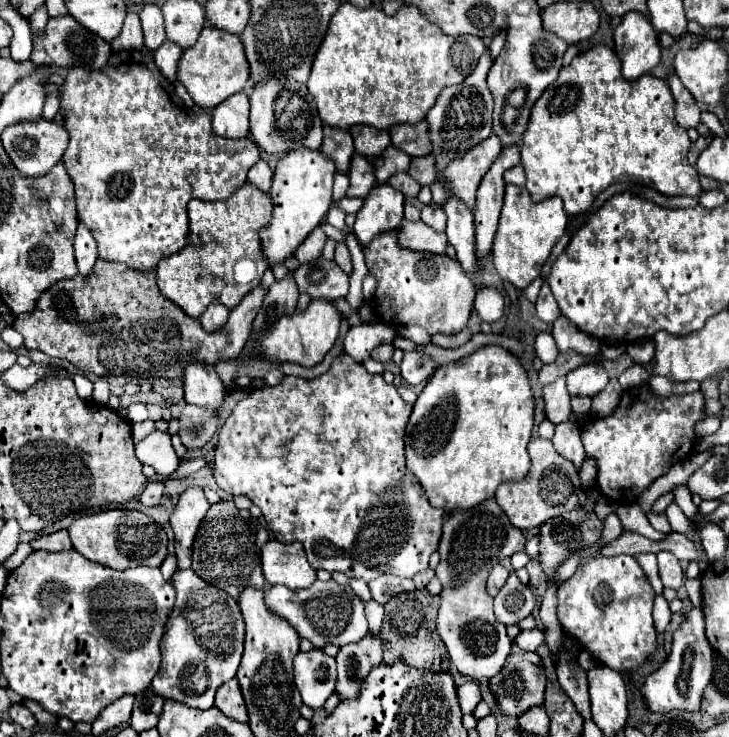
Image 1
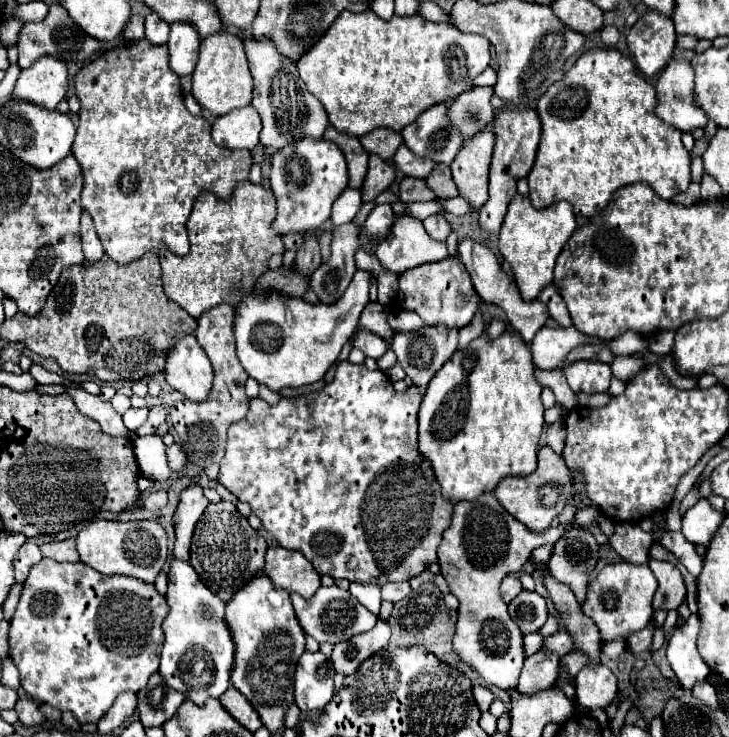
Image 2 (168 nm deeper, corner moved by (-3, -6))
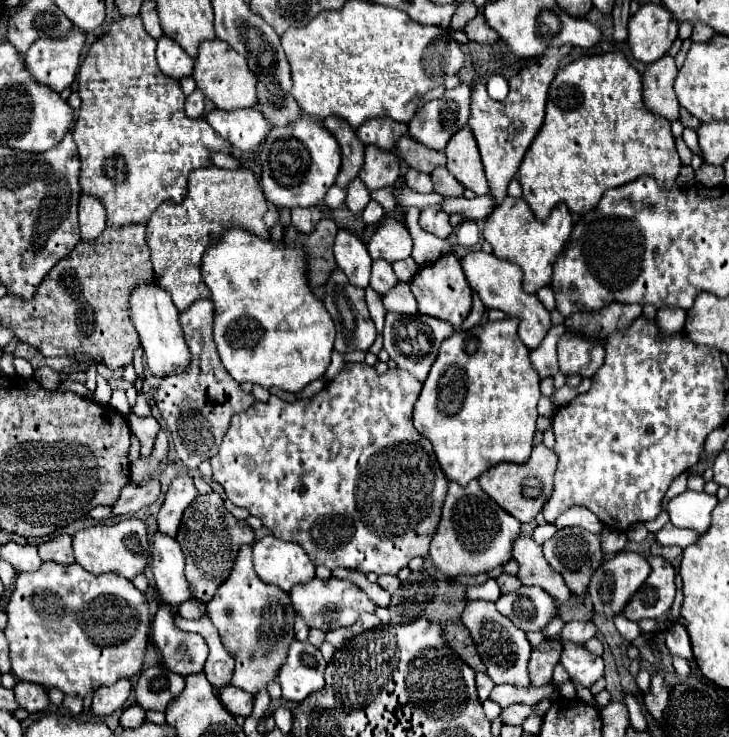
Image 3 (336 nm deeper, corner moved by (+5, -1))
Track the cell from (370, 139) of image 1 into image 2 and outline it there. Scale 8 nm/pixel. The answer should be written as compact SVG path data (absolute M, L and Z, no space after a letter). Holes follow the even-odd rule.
M375 128L369 134L359 138L363 148L369 154L377 154L383 160L391 160L397 152L397 148L403 144L403 138L399 132L393 132L391 128Z

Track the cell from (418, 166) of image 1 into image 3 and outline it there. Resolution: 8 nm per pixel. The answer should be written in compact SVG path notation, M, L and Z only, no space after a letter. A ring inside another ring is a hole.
M443 165L431 173L431 181L433 181L435 193L439 193L439 195L449 195L449 197L463 195L461 183L457 183L457 179L453 179L453 175L449 175L447 167L443 167Z

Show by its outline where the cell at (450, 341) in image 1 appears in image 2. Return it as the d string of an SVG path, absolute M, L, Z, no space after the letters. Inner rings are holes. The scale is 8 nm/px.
M477 312L477 316L473 316L473 320L471 320L465 328L459 330L459 348L461 348L461 350L467 348L471 340L475 340L475 338L479 338L479 336L483 334L483 330L485 330L483 314Z

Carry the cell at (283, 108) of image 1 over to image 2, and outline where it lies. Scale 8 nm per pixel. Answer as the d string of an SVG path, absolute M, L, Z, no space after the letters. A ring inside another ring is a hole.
M241 34L241 40L245 44L247 60L249 60L249 70L255 80L255 90L253 90L253 102L251 106L259 112L263 120L263 130L261 130L261 144L265 148L275 148L281 150L289 142L301 140L301 136L311 136L311 138L323 138L323 132L329 124L325 112L321 110L321 104L317 98L313 98L303 80L297 76L297 68L293 60L287 56L279 56L275 44L263 36L263 38L253 38L251 34Z

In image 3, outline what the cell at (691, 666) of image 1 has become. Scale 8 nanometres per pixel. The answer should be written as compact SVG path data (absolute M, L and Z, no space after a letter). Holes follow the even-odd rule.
M673 625L669 631L667 631L667 639L665 639L665 645L669 649L671 655L677 655L677 657L683 657L687 661L693 661L693 653L691 653L691 641L689 641L689 635L687 635L687 629L683 625Z

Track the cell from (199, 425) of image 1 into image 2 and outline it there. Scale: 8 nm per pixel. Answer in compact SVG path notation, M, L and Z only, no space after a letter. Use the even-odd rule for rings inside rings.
M217 304L201 314L197 320L197 332L195 338L203 346L205 354L211 360L213 366L213 388L209 394L209 400L201 404L193 404L187 398L175 402L169 408L169 422L177 436L181 438L181 446L189 458L191 464L197 464L201 468L215 464L223 458L225 442L227 442L227 428L233 422L239 422L245 418L249 410L249 398L245 396L245 382L247 372L241 368L241 362L235 354L235 338L233 338L233 308L229 304Z

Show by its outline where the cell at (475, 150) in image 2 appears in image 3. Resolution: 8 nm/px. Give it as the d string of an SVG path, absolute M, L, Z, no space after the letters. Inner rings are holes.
M465 125L461 127L445 147L447 169L449 173L467 189L475 191L475 195L485 195L489 185L483 173L481 157L477 143L473 139L473 131Z

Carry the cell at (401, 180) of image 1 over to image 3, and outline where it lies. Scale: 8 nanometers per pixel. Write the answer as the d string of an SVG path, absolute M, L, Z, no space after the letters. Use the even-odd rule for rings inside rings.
M409 169L405 175L405 181L407 181L407 187L417 193L431 193L433 191L433 185L431 185L431 179L427 173L419 173L419 171Z

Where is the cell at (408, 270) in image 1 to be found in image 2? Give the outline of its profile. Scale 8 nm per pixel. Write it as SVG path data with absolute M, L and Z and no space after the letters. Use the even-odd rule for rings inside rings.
M449 256L441 262L421 264L399 276L399 306L417 312L425 324L447 324L449 328L463 328L471 322L479 308L479 296L471 284L469 272L459 258Z

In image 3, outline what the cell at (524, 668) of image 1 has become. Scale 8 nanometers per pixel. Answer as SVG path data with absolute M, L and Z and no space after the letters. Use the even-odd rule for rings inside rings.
M545 639L541 645L533 647L531 659L529 659L531 685L541 687L551 681L553 667L559 663L561 653L563 653L563 645L557 639Z

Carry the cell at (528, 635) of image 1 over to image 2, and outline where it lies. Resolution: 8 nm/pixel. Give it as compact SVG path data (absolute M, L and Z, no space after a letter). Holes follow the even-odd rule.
M559 630L557 634L545 638L543 650L551 650L551 652L555 652L559 656L565 656L565 654L569 654L573 650L573 644L575 644L573 636L569 636L569 632L565 632L565 630Z

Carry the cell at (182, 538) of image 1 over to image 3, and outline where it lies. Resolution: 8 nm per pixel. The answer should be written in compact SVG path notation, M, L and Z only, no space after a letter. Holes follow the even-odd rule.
M189 475L175 477L167 495L165 495L165 501L159 509L159 515L157 515L159 531L169 535L169 537L175 537L179 523L181 523L181 517L183 517L183 511L195 501L197 495L199 493L197 493L193 479Z

